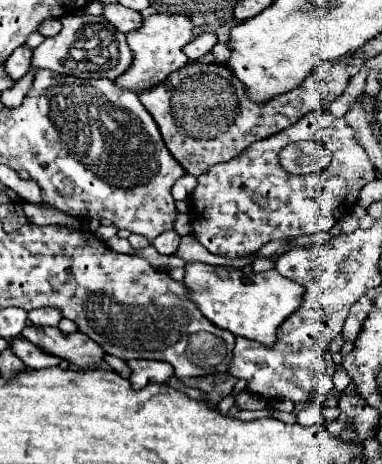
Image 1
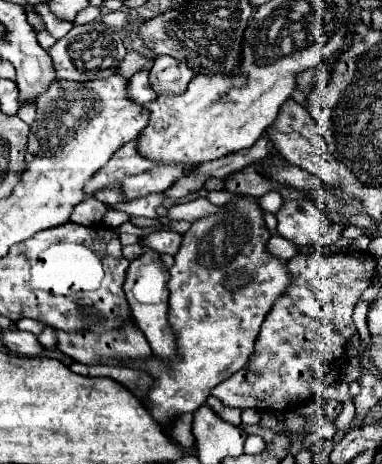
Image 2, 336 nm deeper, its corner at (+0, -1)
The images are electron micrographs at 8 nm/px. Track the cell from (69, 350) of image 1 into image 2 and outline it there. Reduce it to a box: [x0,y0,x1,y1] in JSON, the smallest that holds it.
[1,330,45,356]

